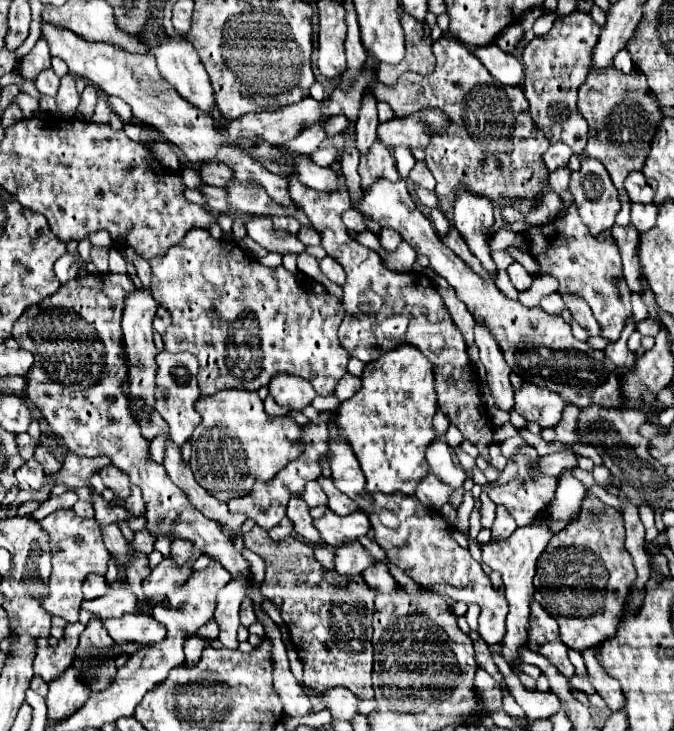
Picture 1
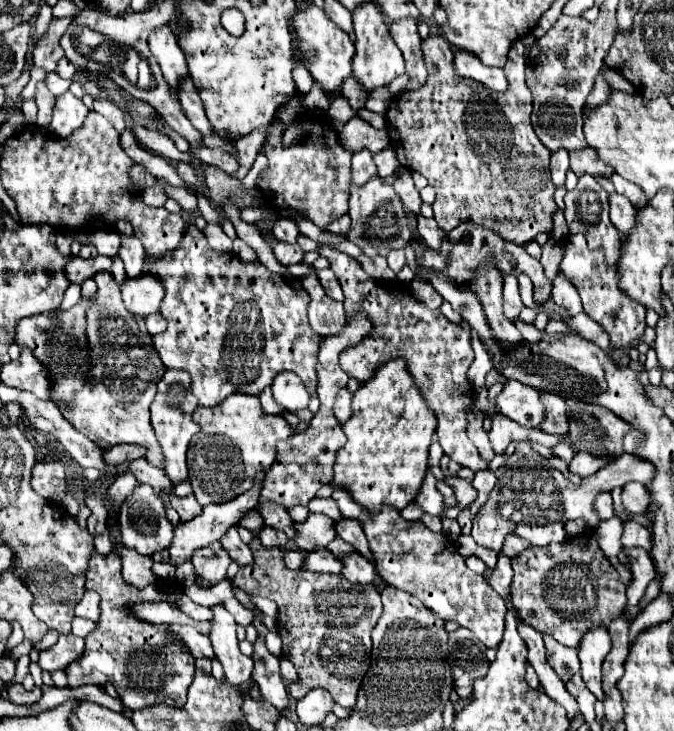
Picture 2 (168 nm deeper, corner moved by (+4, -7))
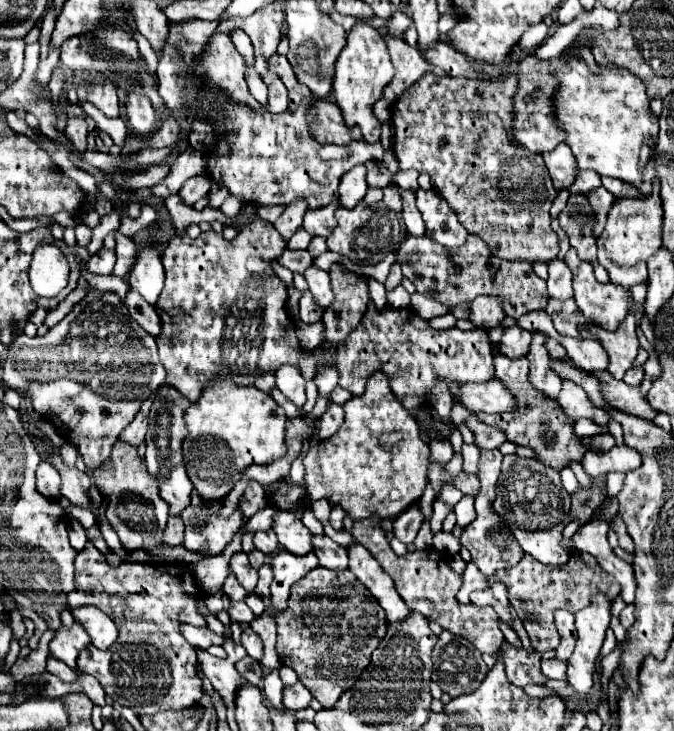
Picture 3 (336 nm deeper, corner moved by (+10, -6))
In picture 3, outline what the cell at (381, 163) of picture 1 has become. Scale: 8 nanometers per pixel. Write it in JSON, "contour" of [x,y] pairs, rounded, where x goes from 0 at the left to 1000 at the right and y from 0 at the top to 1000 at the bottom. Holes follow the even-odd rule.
{"contour":[[[537,276],[522,287],[501,285],[499,304],[501,304],[499,312],[493,315],[493,320],[484,328],[487,342],[493,342],[504,350],[513,350],[525,361],[561,361],[579,345],[579,337],[585,337],[585,331],[596,331],[593,298],[588,293],[576,290],[570,276],[561,276],[549,285],[543,285]]]}

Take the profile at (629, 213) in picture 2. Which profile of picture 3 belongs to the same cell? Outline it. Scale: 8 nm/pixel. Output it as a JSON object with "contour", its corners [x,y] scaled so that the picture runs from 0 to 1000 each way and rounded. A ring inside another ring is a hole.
{"contour":[[[884,257],[878,260],[875,265],[869,265],[872,271],[872,279],[881,285],[881,298],[884,298],[884,306],[878,312],[878,320],[890,320],[893,317],[893,309],[899,306],[899,287],[905,287],[905,282],[911,279],[911,268],[899,260],[899,257]]]}

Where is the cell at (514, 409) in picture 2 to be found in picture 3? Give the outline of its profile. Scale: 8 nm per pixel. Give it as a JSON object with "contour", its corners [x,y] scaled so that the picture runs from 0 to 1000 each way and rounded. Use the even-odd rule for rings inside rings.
{"contour":[[[727,520],[718,525],[685,525],[677,539],[671,539],[671,544],[703,566],[736,566],[763,561],[763,542],[739,520]]]}

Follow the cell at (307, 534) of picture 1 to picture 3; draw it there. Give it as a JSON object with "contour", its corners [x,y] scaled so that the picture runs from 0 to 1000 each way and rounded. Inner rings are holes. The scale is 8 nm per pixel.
{"contour":[[[374,657],[356,681],[356,698],[362,706],[377,706],[392,692],[392,668]]]}

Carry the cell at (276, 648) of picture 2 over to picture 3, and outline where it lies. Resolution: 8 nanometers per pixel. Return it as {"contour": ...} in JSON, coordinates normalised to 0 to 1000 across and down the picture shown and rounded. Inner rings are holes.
{"contour":[[[365,859],[365,862],[359,865],[359,884],[365,886],[368,897],[374,897],[377,903],[386,903],[389,895],[392,895],[389,876],[386,876],[386,870],[383,870],[374,859]]]}

